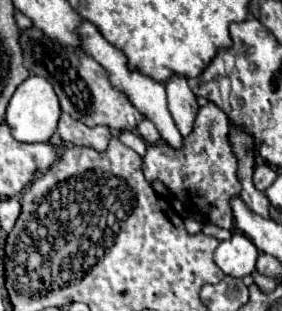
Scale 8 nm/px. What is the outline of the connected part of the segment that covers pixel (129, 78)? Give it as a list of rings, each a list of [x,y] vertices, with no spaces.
[[[82,20],[82,24],[76,28],[76,34],[78,34],[78,38],[80,38],[82,50],[88,52],[88,54],[108,72],[108,78],[110,78],[112,88],[116,88],[118,92],[124,92],[126,98],[132,102],[132,106],[136,106],[138,112],[142,112],[148,120],[154,122],[154,126],[158,128],[162,140],[166,140],[168,146],[172,146],[172,148],[182,148],[184,138],[182,138],[182,134],[178,132],[178,128],[176,128],[176,124],[174,124],[174,120],[172,120],[172,116],[170,116],[170,112],[168,112],[164,84],[160,84],[160,82],[152,80],[152,78],[140,74],[138,70],[130,70],[124,52],[120,52],[120,50],[114,48],[108,40],[104,40],[104,36],[98,32],[98,28],[96,28],[92,22]]]

